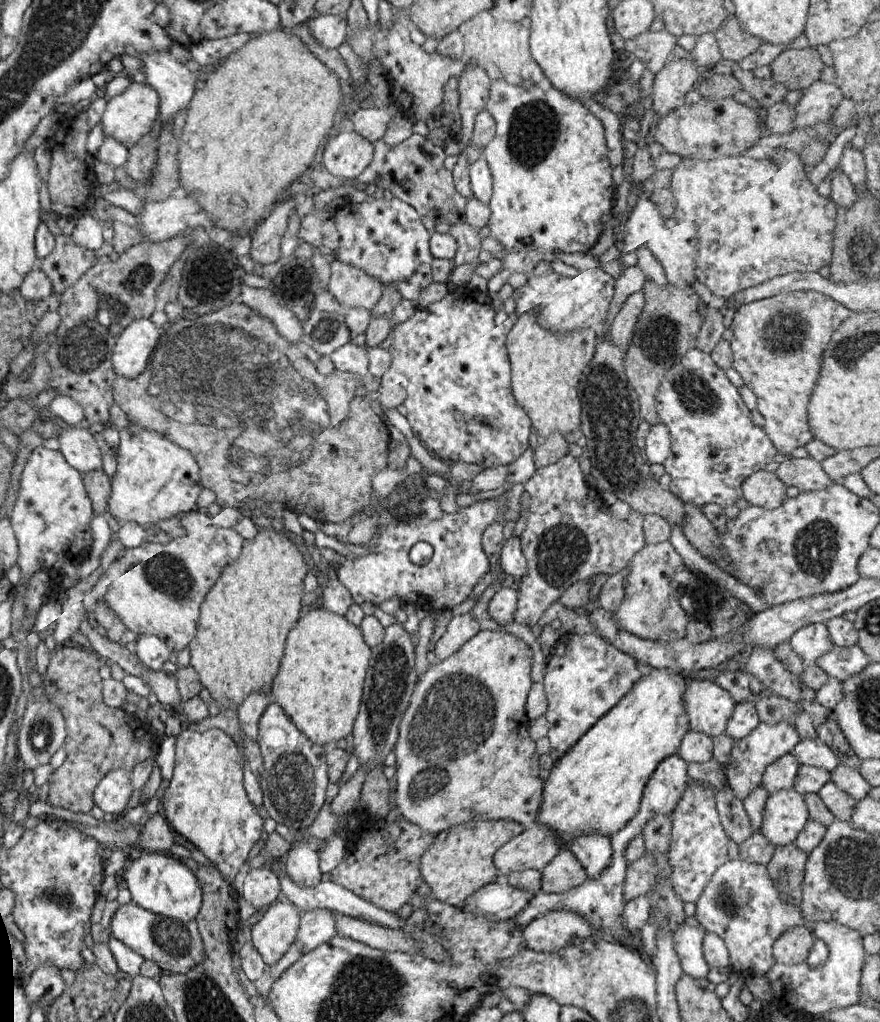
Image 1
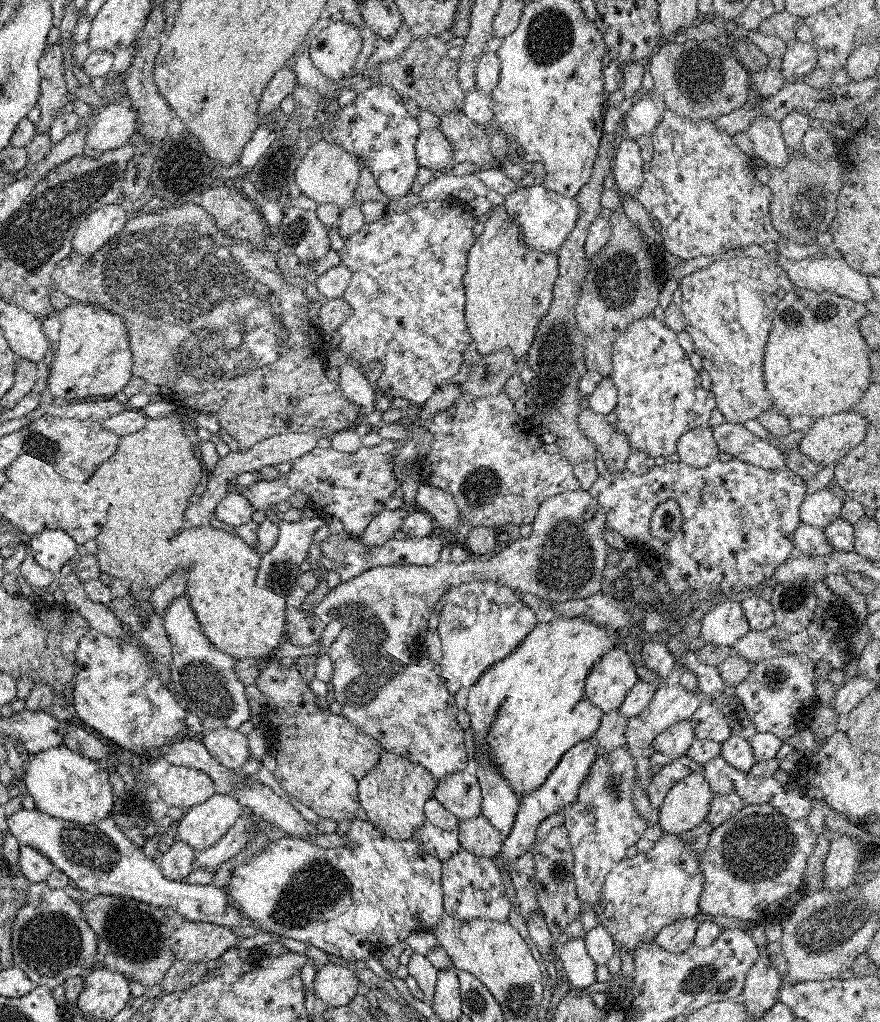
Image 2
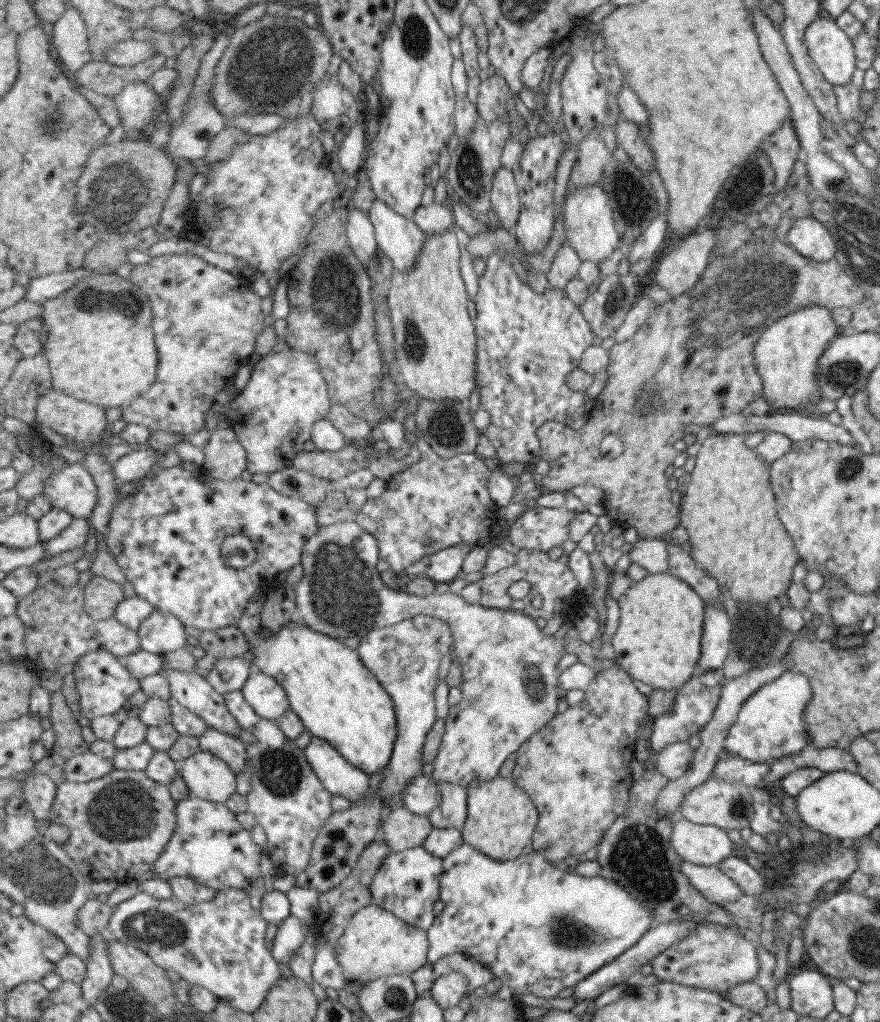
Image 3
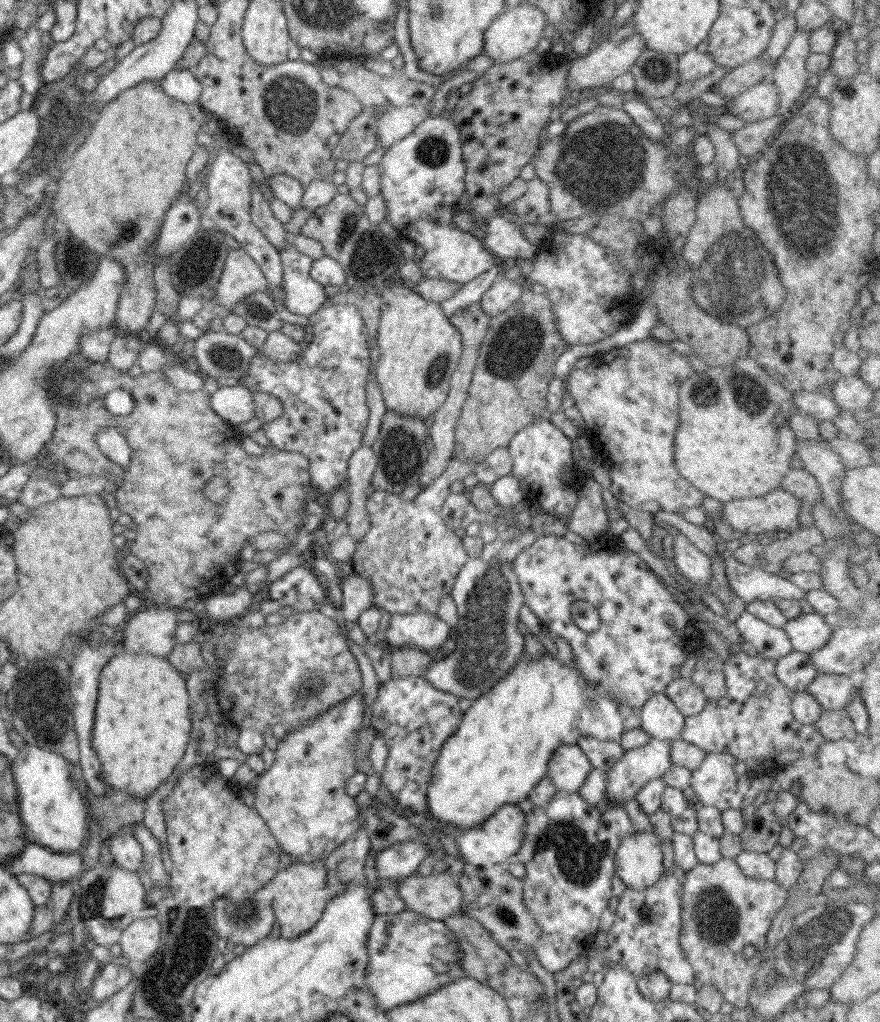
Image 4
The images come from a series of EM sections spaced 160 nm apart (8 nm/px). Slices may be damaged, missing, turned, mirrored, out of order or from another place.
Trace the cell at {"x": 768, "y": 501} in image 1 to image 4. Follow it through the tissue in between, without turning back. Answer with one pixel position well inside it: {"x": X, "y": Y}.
{"x": 589, "y": 520}

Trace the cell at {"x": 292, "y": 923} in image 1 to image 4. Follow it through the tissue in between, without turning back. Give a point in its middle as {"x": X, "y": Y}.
{"x": 140, "y": 941}

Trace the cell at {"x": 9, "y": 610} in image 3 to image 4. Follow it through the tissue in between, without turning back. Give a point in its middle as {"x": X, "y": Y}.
{"x": 834, "y": 692}

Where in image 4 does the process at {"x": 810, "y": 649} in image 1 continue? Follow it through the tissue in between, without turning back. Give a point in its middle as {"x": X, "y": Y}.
{"x": 661, "y": 719}

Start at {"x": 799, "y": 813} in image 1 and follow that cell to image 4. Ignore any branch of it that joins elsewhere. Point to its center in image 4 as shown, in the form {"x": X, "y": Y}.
{"x": 639, "y": 861}

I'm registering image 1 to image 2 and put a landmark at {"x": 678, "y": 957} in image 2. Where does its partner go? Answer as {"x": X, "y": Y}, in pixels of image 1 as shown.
{"x": 794, "y": 967}

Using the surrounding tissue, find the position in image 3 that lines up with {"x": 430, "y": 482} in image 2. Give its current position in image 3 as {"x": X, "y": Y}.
{"x": 479, "y": 528}

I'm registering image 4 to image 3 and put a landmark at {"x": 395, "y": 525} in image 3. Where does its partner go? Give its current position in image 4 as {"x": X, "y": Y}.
{"x": 439, "y": 572}

